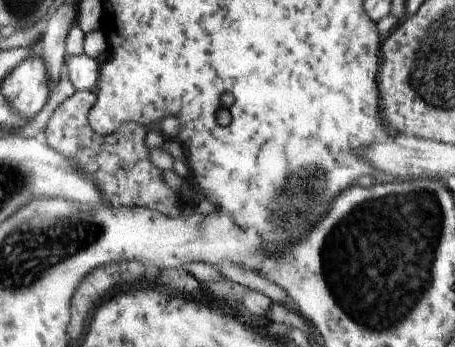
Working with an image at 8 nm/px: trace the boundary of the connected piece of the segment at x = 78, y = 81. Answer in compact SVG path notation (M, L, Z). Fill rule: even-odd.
M85 53L70 55L65 60L65 74L76 91L95 91L98 84L100 62Z

